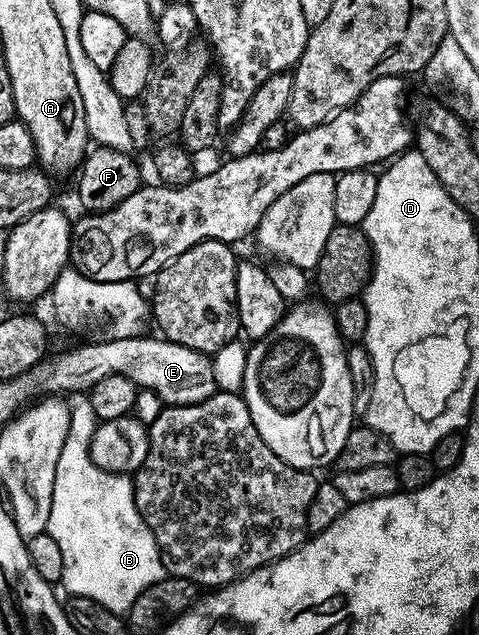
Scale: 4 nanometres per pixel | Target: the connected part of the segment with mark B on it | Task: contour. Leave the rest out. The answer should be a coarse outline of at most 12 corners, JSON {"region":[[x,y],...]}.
{"region":[[72,404],[47,534],[61,583],[112,611],[166,578],[132,478]]}

